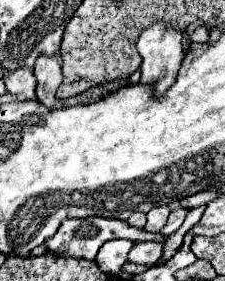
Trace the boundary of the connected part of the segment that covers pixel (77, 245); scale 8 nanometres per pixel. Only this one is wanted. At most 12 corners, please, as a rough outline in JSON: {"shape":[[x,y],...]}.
{"shape":[[64,219],[46,241],[60,257],[96,259],[112,239],[158,241],[120,219]]}

